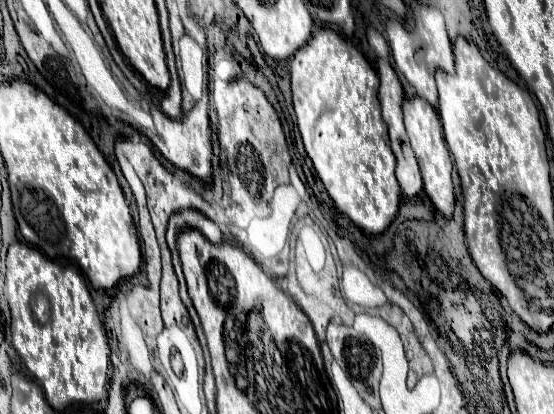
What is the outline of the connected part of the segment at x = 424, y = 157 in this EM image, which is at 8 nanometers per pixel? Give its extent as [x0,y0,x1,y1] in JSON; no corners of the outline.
[403,96,455,218]

